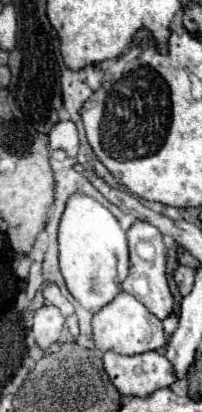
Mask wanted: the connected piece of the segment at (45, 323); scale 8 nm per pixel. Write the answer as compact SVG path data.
M44 305L34 313L32 333L36 337L36 345L42 351L48 351L60 339L62 329L64 329L64 317L56 307Z

